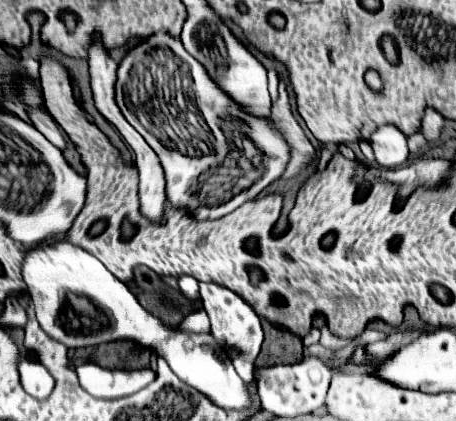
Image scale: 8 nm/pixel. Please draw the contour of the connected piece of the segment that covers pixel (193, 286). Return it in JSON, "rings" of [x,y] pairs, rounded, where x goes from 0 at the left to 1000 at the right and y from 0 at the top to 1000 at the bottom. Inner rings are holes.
{"rings":[[[404,653],[393,658],[390,679],[401,703],[419,717],[439,713],[434,667],[428,660]]]}

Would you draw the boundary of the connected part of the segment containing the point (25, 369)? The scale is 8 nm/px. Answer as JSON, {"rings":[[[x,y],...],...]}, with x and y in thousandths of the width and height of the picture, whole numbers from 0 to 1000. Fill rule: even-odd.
{"rings":[[[64,850],[46,860],[46,898],[50,898],[55,931],[86,950],[103,945],[112,936],[112,922],[121,917],[121,903],[103,884],[103,874],[90,860],[64,855]]]}

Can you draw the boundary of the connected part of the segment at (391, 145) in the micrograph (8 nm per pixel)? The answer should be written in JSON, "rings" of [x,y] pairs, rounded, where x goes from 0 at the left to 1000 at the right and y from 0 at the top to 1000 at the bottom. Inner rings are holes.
{"rings":[[[840,299],[814,323],[814,347],[831,399],[875,399],[893,385],[893,323],[866,299]]]}

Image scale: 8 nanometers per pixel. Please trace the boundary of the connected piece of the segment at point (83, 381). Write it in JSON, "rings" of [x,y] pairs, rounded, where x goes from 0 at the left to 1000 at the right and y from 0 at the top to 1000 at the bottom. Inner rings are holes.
{"rings":[[[178,865],[167,872],[173,912],[208,945],[270,945],[314,926],[340,903],[331,874],[314,879],[235,879],[213,865]]]}

